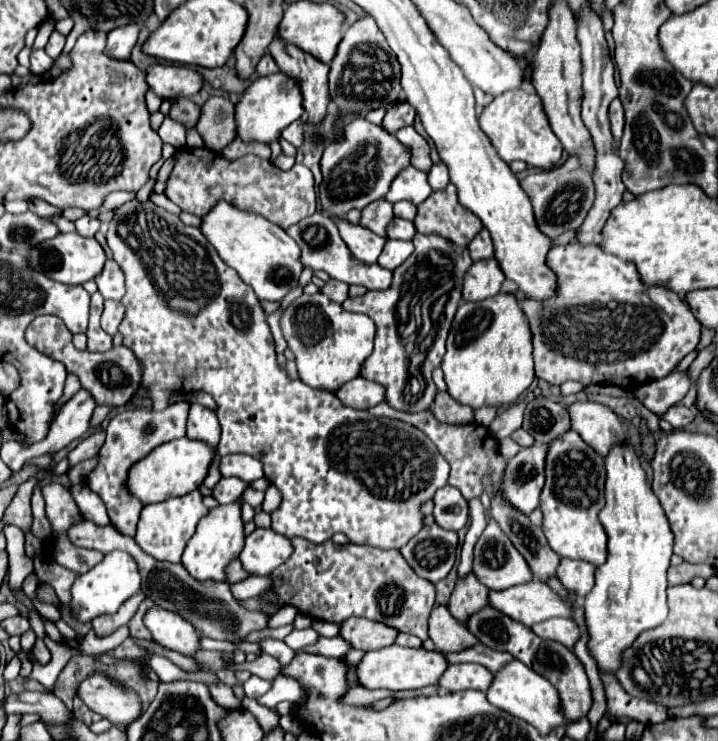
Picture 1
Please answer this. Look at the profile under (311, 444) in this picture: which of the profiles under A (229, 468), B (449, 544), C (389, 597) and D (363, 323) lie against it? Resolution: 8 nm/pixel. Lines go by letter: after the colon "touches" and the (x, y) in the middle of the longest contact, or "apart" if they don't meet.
A: touches (248, 454)
B: touches (413, 536)
C: touches (374, 546)
D: touches (314, 385)

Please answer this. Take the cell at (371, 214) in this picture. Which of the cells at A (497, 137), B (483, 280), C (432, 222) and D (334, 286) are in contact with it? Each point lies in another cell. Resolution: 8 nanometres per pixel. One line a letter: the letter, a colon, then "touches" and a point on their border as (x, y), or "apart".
A: apart
B: apart
C: apart
D: apart

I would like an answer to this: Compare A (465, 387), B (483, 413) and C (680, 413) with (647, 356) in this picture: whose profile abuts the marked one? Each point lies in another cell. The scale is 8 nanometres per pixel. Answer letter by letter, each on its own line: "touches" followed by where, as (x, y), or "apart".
A: touches (531, 334)
B: apart
C: apart

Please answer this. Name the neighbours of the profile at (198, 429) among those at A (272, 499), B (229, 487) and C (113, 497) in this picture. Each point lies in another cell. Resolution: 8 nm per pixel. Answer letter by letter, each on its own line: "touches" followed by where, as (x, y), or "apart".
A: apart
B: apart
C: touches (187, 419)

